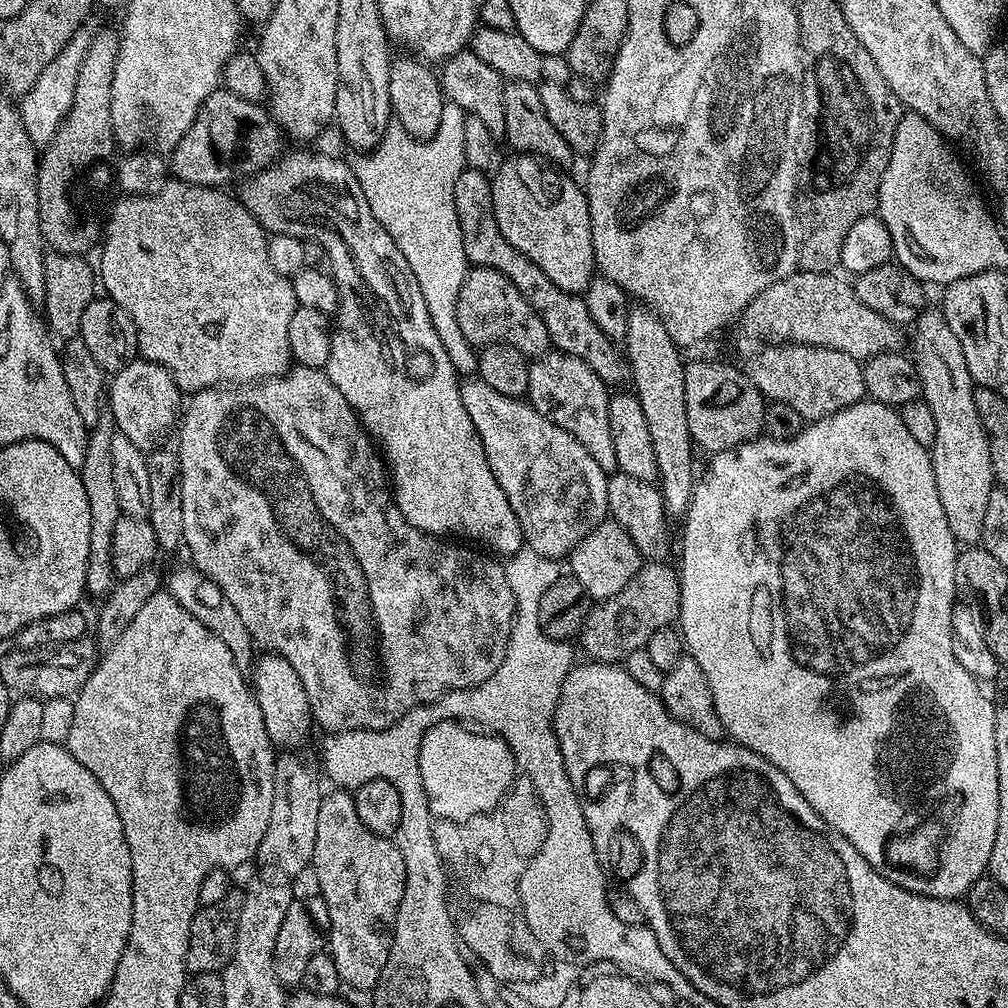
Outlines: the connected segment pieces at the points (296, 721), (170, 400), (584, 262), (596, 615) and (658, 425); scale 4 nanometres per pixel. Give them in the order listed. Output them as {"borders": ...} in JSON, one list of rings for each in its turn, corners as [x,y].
{"borders":[[[[264,654],[255,661],[250,673],[250,684],[253,688],[258,706],[266,722],[266,734],[273,745],[280,750],[300,750],[307,742],[308,735],[314,729],[310,698],[306,698],[306,690],[302,687],[302,678],[294,671],[294,666],[286,662],[286,658],[275,654]]],[[[137,358],[118,370],[106,388],[106,408],[111,412],[116,430],[138,450],[146,454],[156,451],[165,443],[168,431],[177,427],[182,416],[182,393],[171,374],[153,360]]],[[[512,154],[505,159],[491,177],[492,201],[494,202],[494,218],[498,222],[498,230],[502,230],[502,238],[514,246],[514,250],[522,250],[530,262],[542,266],[546,278],[567,292],[583,294],[594,275],[594,246],[592,245],[592,227],[588,213],[588,197],[585,189],[580,188],[568,176],[563,176],[561,169],[549,166],[540,157],[531,154]]],[[[644,562],[641,563],[638,574],[622,586],[622,590],[611,600],[601,600],[593,603],[588,610],[588,616],[584,620],[583,627],[578,633],[578,641],[584,647],[584,652],[589,661],[597,664],[620,664],[625,656],[629,656],[634,650],[647,645],[650,634],[654,630],[669,627],[680,615],[680,577],[675,567],[671,568],[668,562]]],[[[643,306],[628,309],[622,351],[628,357],[632,371],[631,391],[642,406],[642,414],[646,414],[646,426],[655,454],[658,487],[663,494],[664,508],[669,517],[683,517],[688,511],[696,485],[693,458],[696,450],[690,426],[686,426],[685,357],[680,357],[681,349],[670,338],[670,334],[666,334],[666,326],[662,326],[660,319]]]]}

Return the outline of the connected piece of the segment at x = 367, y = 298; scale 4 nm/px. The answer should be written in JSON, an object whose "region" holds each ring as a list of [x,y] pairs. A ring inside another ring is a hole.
{"region":[[[300,152],[297,156],[285,155],[268,168],[261,172],[256,172],[243,181],[244,184],[238,191],[238,199],[241,204],[254,214],[254,218],[264,228],[268,234],[290,234],[294,238],[321,244],[330,258],[331,277],[336,282],[336,295],[338,297],[338,307],[334,317],[334,331],[332,333],[332,345],[330,346],[330,358],[324,367],[324,373],[338,386],[338,391],[346,402],[356,411],[360,417],[360,423],[364,425],[364,431],[372,437],[390,469],[390,484],[394,489],[396,505],[398,510],[410,522],[410,526],[418,526],[418,530],[429,532],[431,536],[441,538],[460,538],[456,536],[465,536],[468,540],[477,540],[485,549],[507,558],[514,555],[519,548],[525,547],[524,531],[510,506],[510,498],[502,494],[502,486],[498,486],[498,478],[494,478],[494,470],[490,470],[490,462],[486,458],[486,450],[482,446],[482,438],[470,422],[470,414],[466,414],[466,406],[462,406],[462,394],[460,386],[461,377],[456,371],[456,367],[446,358],[446,350],[442,347],[442,341],[438,339],[438,334],[430,322],[430,314],[426,310],[426,302],[422,299],[422,290],[418,290],[418,278],[414,278],[414,270],[410,270],[410,262],[402,258],[402,250],[394,246],[394,238],[386,234],[386,230],[374,218],[374,210],[370,210],[370,202],[366,202],[366,194],[362,194],[362,186],[358,182],[356,173],[351,163],[343,164],[340,160],[335,160],[332,156],[323,156],[320,152]]]}

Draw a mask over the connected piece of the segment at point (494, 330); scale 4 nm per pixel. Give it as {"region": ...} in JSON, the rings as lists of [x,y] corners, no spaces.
{"region":[[[469,267],[466,278],[462,282],[462,290],[458,290],[458,327],[462,330],[462,334],[466,334],[466,342],[470,342],[477,350],[491,344],[505,344],[514,346],[514,350],[522,350],[522,354],[526,357],[535,358],[549,351],[552,342],[550,334],[546,334],[546,326],[542,318],[538,318],[530,302],[526,302],[526,298],[518,294],[514,282],[510,282],[506,274],[498,274],[498,270],[489,268]]]}

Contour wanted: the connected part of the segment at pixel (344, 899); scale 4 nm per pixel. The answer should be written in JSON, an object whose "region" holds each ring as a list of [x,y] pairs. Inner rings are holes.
{"region":[[[332,790],[325,795],[318,806],[318,830],[314,838],[314,854],[311,871],[316,871],[319,895],[323,896],[330,910],[330,926],[326,937],[327,951],[332,953],[334,966],[338,966],[341,985],[357,988],[365,994],[376,987],[382,970],[386,970],[390,958],[392,935],[396,929],[398,906],[406,890],[406,862],[398,846],[387,836],[366,830],[358,810],[354,810],[354,795],[348,790]]]}

